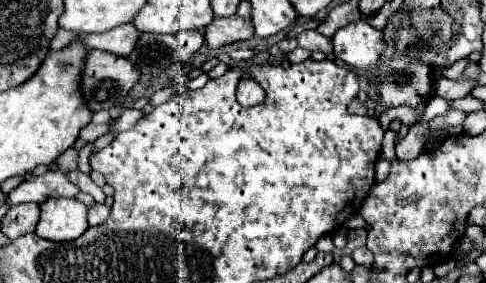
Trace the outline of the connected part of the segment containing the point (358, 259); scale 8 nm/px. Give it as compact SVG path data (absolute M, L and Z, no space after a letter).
M367 247L355 249L355 251L351 253L351 257L353 257L353 261L355 261L357 265L367 265L367 267L373 265L373 253L371 253Z

